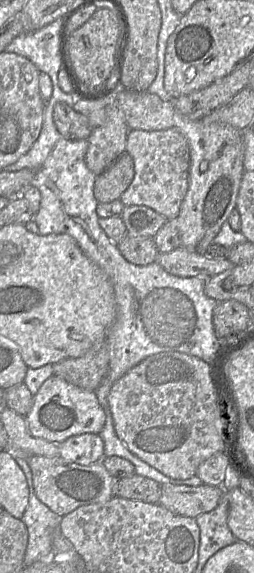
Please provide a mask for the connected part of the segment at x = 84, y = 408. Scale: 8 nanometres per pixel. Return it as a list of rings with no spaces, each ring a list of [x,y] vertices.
[[[52,375],[44,381],[34,396],[26,421],[29,432],[34,437],[60,444],[71,436],[85,433],[99,434],[105,425],[106,413],[95,391],[80,388],[59,376]]]

